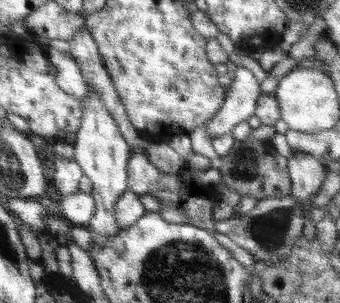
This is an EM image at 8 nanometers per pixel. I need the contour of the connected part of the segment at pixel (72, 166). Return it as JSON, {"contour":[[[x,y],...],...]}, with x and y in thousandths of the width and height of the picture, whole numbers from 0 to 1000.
{"contour":[[[165,512],[165,525],[159,541],[147,541],[150,551],[162,551],[150,564],[150,574],[156,578],[150,591],[150,620],[156,627],[165,627],[176,634],[185,653],[194,653],[197,647],[215,644],[218,637],[232,634],[232,604],[247,584],[241,554],[224,538],[224,528],[218,518],[174,518],[174,512]]]}

